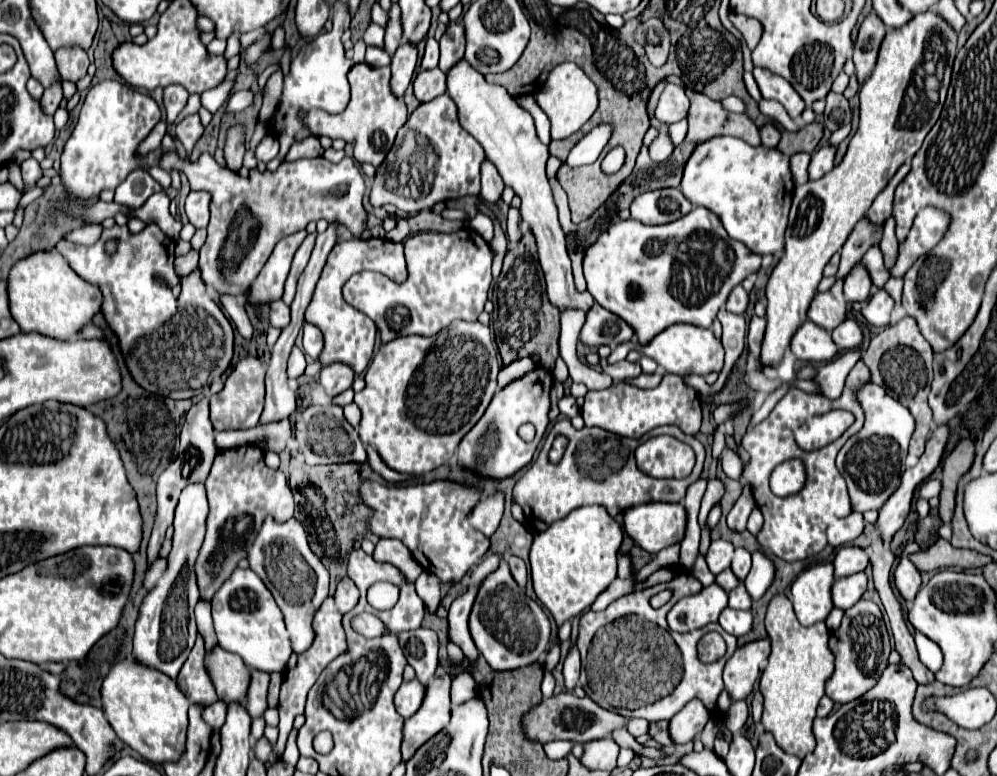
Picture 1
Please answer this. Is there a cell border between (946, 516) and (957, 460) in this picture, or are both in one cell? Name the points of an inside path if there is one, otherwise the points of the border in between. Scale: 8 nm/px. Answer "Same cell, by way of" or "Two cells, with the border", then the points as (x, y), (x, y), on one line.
Same cell, by way of (948, 488)

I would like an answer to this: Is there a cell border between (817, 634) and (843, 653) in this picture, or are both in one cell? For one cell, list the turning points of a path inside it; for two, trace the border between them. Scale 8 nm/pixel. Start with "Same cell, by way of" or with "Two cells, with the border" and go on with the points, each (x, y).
Two cells, with the border (825, 694), (826, 681), (830, 678), (830, 675), (832, 675), (834, 670), (834, 656), (832, 655), (830, 648), (828, 647), (829, 632)

